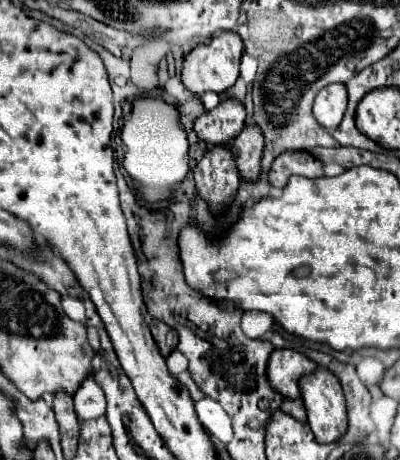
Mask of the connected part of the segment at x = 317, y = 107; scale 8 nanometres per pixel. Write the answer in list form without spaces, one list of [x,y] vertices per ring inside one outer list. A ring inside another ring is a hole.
[[[329,84],[317,94],[313,104],[313,114],[323,128],[333,132],[341,124],[345,108],[347,108],[345,84]]]

